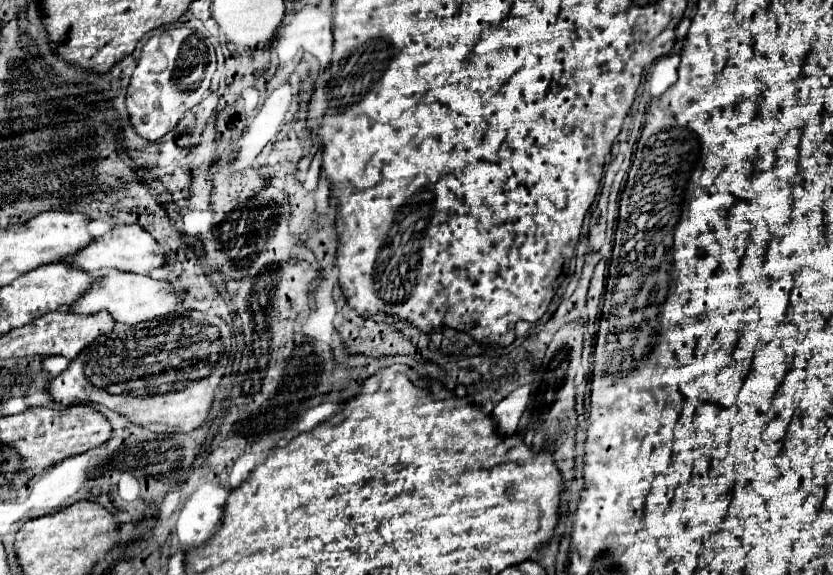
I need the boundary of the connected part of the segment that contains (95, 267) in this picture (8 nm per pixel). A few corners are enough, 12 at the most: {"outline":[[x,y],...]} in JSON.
{"outline":[[139,224],[117,226],[79,252],[77,266],[151,274],[161,244]]}

